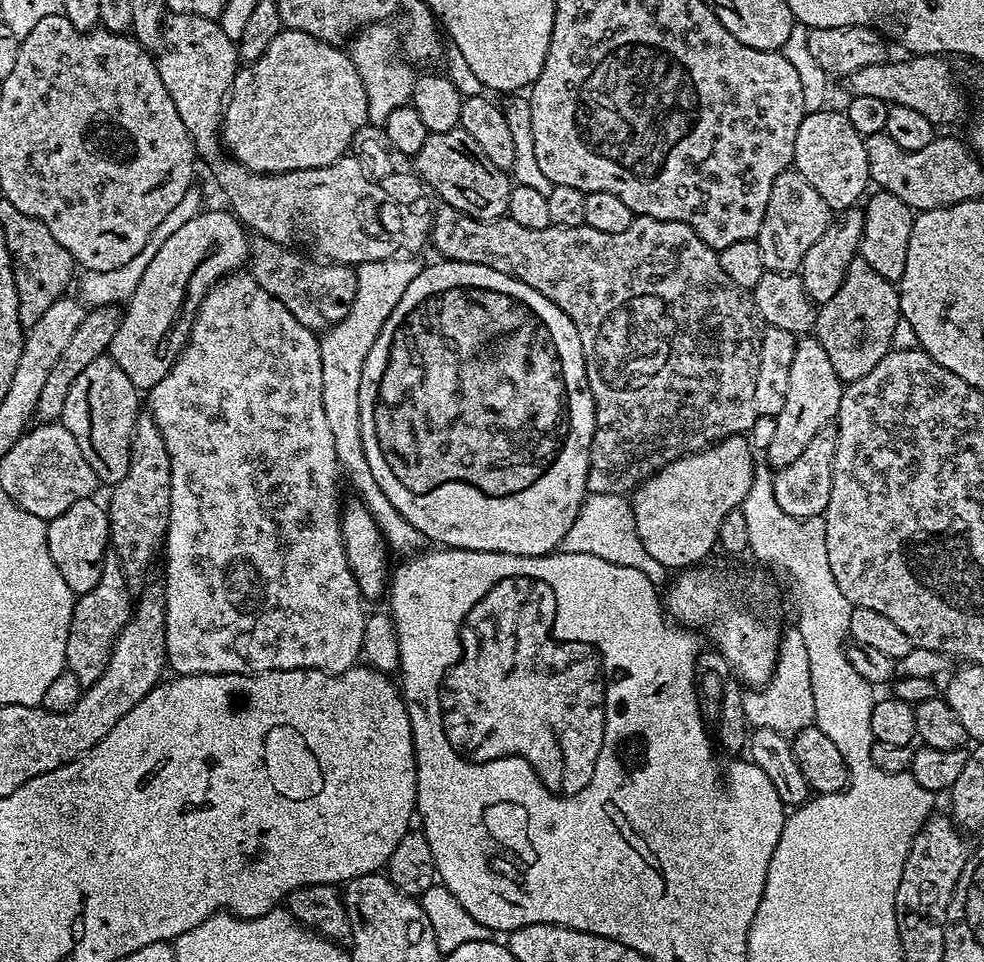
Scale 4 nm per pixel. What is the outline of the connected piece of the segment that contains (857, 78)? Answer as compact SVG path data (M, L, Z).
M909 55L908 60L885 62L878 66L866 66L862 70L854 70L854 74L846 77L849 93L852 96L870 94L870 98L882 98L882 102L898 106L910 106L910 110L918 110L925 118L930 118L933 126L940 124L956 124L964 115L967 117L968 100L947 64L943 55L921 56Z

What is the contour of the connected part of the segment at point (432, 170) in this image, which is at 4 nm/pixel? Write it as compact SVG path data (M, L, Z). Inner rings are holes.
M458 126L445 132L429 132L426 142L422 142L422 150L418 150L414 158L414 172L415 168L417 174L441 196L439 199L454 210L479 220L498 220L508 211L514 187L509 173L494 166L494 162L482 154L478 142Z

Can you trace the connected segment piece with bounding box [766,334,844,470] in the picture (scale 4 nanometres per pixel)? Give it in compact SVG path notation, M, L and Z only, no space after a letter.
M801 335L796 341L794 362L790 365L786 402L782 405L782 414L776 416L774 438L766 453L768 467L779 470L790 466L790 462L794 462L802 454L802 450L806 450L808 443L814 439L814 434L835 421L843 393L844 384L838 374L834 374L834 366L830 363L826 350L822 350L822 342L818 342L815 335Z

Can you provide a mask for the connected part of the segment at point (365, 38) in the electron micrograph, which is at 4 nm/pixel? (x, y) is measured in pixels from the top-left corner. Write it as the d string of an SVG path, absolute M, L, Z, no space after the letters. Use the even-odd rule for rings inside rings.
M388 22L367 24L350 40L350 55L358 70L358 78L362 78L362 86L366 88L368 123L377 126L384 125L393 110L412 99L414 68L402 55L402 40L397 29L395 32L390 25Z

